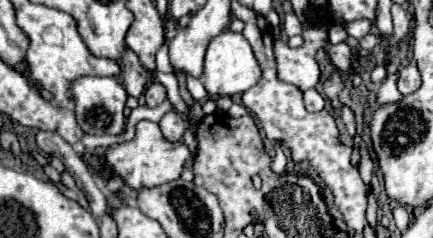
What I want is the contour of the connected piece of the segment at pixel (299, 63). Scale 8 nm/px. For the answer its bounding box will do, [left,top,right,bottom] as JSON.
[275,27,327,91]

